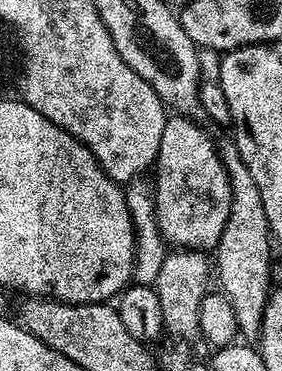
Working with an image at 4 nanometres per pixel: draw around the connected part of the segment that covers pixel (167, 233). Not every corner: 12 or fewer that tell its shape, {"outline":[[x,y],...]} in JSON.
{"outline":[[172,115],[154,162],[156,228],[215,250],[230,179],[214,141]]}

